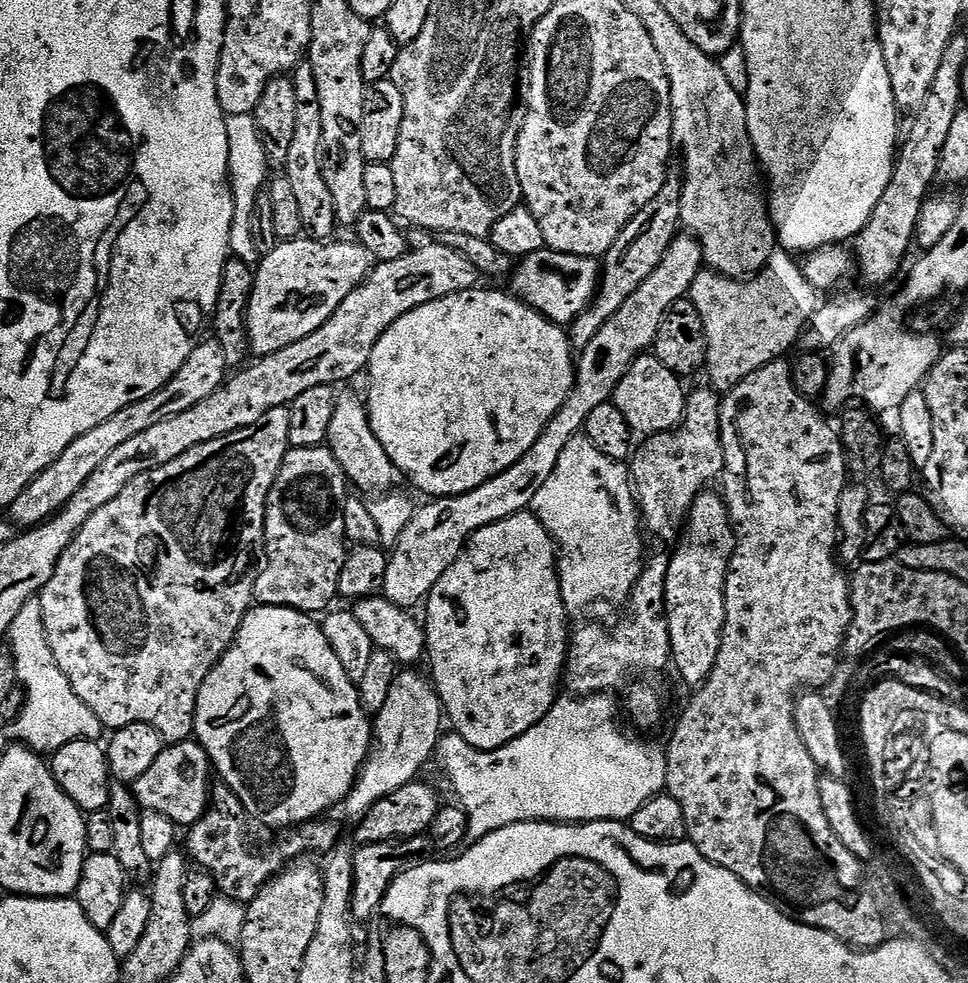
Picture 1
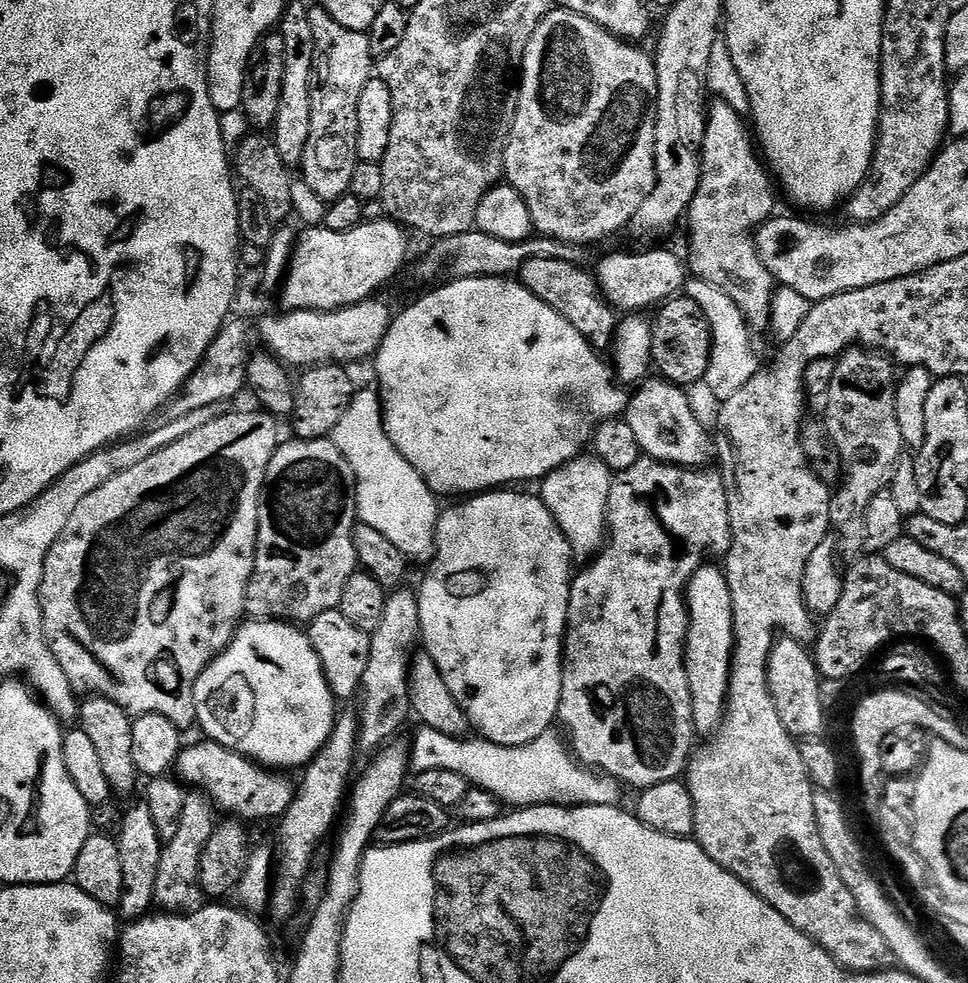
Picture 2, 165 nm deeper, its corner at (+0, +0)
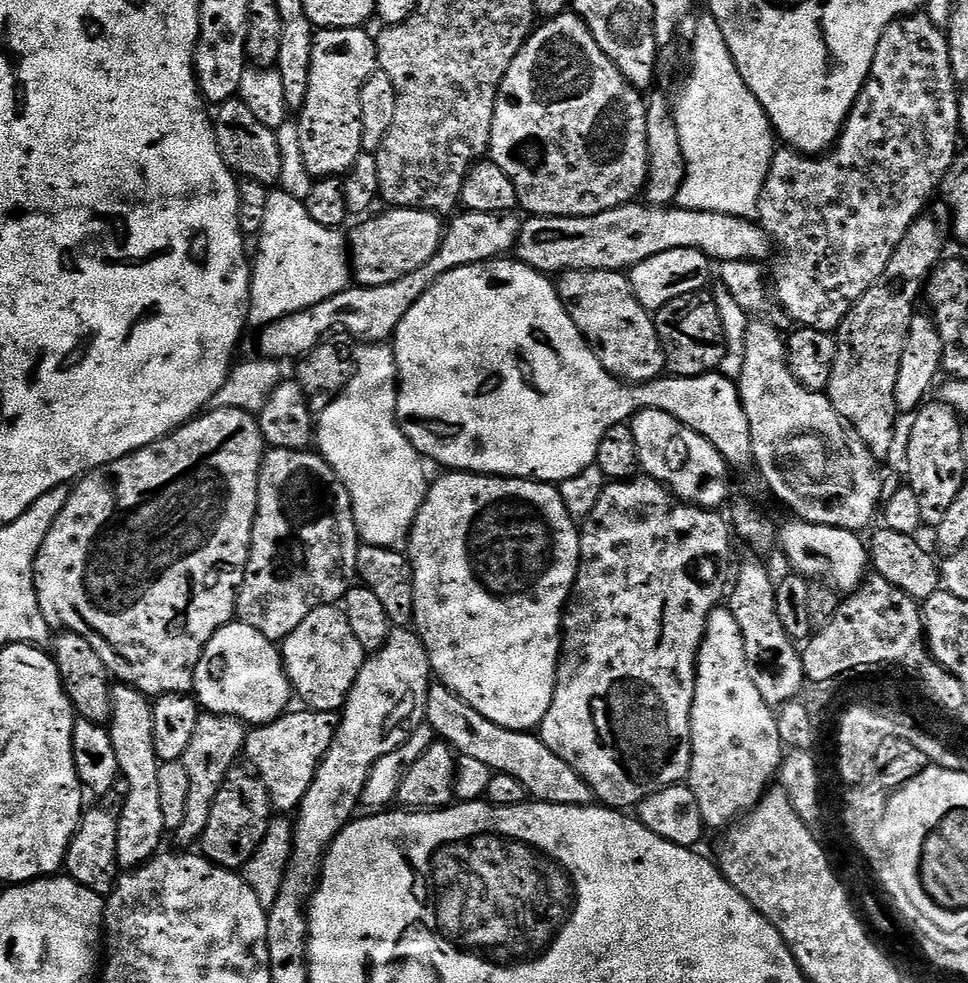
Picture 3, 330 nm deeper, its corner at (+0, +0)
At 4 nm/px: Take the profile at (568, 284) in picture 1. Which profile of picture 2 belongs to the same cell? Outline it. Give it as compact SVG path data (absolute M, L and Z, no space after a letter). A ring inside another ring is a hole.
M652 248L649 252L612 252L602 257L594 269L601 292L620 314L640 314L648 310L644 308L663 305L685 287L689 276L685 261L664 248Z

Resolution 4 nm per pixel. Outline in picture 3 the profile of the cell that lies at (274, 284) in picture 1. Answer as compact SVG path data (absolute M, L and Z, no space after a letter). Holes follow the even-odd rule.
M393 207L384 211L388 212L364 218L369 220L362 221L346 240L350 253L350 271L355 283L362 288L386 286L386 282L398 282L398 278L414 274L418 266L426 266L426 262L434 258L444 237L445 221L435 212L421 208Z

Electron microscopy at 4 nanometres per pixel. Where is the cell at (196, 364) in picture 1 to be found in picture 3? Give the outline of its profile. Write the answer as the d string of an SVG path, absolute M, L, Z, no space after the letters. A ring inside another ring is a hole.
M467 210L457 211L447 221L440 249L434 254L434 258L430 258L430 262L426 262L426 266L418 266L414 274L406 274L406 278L398 278L398 282L386 282L386 286L350 286L345 292L318 302L318 306L310 306L306 310L263 325L259 329L259 355L277 362L292 359L295 361L307 356L310 349L315 348L321 340L335 333L332 332L335 328L340 327L344 327L349 332L347 335L356 342L379 344L391 341L395 337L398 322L406 318L406 310L410 310L410 306L414 306L414 302L418 302L418 298L422 298L422 294L426 294L426 290L434 286L439 276L450 270L458 270L458 266L474 266L478 262L507 257L509 252L515 249L520 233L522 220L518 217L519 215L511 212L504 212L499 216Z

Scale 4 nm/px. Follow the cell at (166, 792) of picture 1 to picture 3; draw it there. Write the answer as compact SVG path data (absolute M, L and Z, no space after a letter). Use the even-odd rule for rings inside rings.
M289 711L277 720L253 727L244 737L243 759L249 760L251 771L266 786L272 807L280 814L292 814L299 808L340 725L340 717L335 712L303 711Z

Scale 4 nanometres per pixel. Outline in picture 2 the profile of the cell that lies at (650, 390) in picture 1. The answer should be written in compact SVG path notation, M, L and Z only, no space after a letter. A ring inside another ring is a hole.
M648 378L631 393L628 401L626 419L638 437L638 446L645 457L661 460L664 464L676 464L679 468L704 468L708 459L714 456L714 440L711 435L704 433L704 424L696 417L692 404L683 387L673 384L663 378Z

